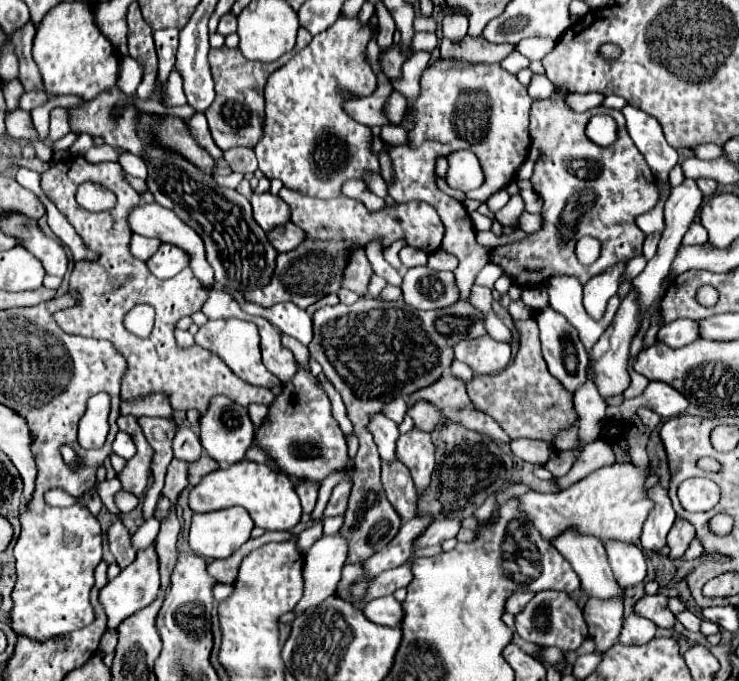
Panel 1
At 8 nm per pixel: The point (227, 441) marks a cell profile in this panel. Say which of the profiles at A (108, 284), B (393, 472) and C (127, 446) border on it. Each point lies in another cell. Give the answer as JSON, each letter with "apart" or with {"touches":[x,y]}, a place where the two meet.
{"A":{"touches":[226,397]},"B":"apart","C":"apart"}

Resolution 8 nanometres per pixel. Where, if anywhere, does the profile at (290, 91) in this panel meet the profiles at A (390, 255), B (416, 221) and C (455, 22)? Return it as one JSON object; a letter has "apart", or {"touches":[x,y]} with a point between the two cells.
{"A":"apart","B":{"touches":[309,195]},"C":"apart"}

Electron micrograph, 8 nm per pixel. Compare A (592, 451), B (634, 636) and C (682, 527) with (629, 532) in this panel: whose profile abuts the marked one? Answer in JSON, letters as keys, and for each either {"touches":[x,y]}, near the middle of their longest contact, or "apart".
{"A":{"touches":[586,476]},"B":"apart","C":"apart"}

